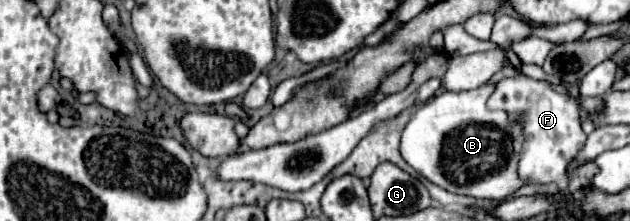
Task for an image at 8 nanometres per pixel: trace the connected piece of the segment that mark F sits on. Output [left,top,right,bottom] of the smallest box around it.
[488,75,586,183]

